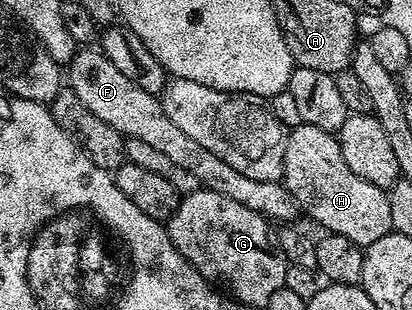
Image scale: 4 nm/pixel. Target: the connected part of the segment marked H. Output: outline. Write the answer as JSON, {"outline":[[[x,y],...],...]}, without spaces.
{"outline":[[[312,126],[294,127],[287,135],[281,181],[296,207],[302,213],[304,210],[317,225],[324,226],[324,231],[346,236],[353,244],[364,248],[371,246],[373,240],[381,240],[381,236],[392,233],[387,190],[349,172],[349,164],[345,164],[345,156],[341,156],[335,134]]]}

